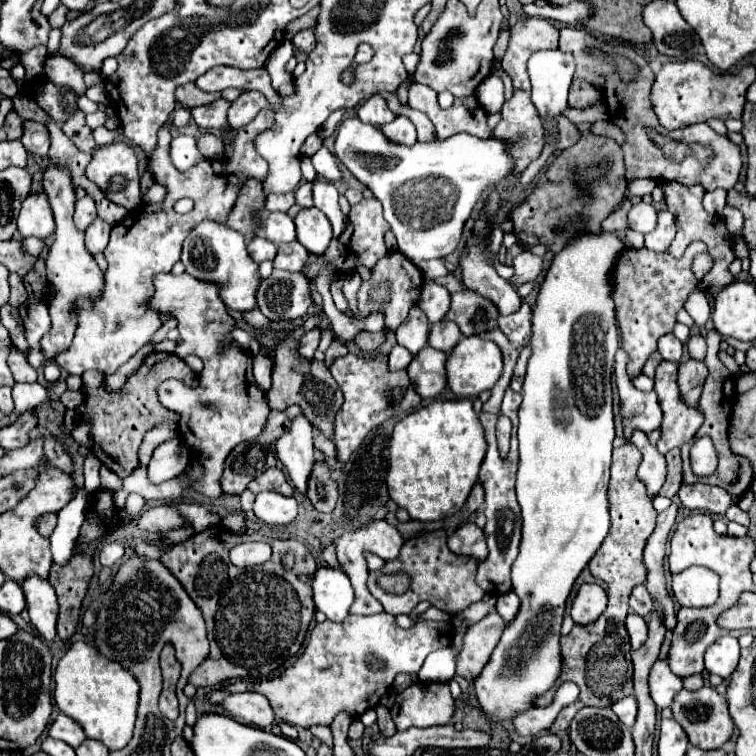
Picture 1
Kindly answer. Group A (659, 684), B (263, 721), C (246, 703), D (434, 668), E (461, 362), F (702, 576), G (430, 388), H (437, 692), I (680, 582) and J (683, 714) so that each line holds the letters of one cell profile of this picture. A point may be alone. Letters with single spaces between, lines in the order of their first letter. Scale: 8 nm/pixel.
A
B C
D
E
F I
G
H
J

